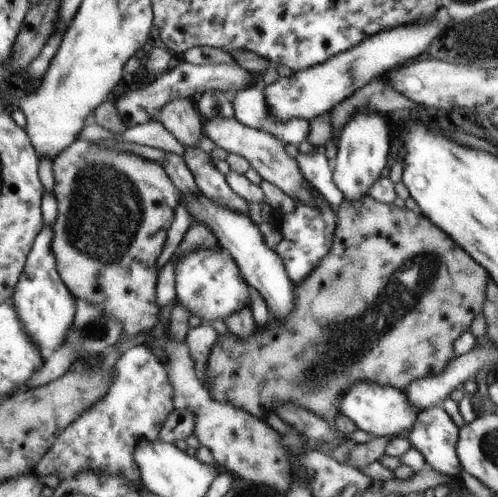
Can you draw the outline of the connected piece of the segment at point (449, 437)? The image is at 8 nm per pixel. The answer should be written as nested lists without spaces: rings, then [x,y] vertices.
[[[442,408],[421,410],[405,437],[410,446],[421,454],[426,467],[461,480],[461,466],[456,452],[458,428]]]

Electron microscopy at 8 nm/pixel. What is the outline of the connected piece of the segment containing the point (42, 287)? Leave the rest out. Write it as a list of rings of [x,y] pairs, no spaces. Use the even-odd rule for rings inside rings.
[[[45,225],[38,234],[34,250],[31,251],[26,264],[26,270],[22,271],[22,278],[11,300],[18,310],[26,331],[42,350],[45,361],[66,344],[66,339],[74,324],[74,316],[78,312],[77,297],[70,291],[70,288],[67,288],[60,275],[58,260],[52,249],[53,239],[53,227]]]

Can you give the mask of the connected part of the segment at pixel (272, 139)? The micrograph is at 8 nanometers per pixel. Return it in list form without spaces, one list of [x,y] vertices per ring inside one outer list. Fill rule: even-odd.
[[[214,116],[209,120],[204,119],[204,132],[215,142],[217,147],[224,148],[230,153],[244,156],[251,163],[252,168],[266,181],[277,186],[285,192],[294,202],[301,201],[308,205],[316,203],[317,192],[313,193],[313,185],[306,179],[302,173],[296,158],[291,158],[285,150],[285,143],[279,140],[274,134],[256,129],[243,124],[237,117],[223,118],[223,116]]]

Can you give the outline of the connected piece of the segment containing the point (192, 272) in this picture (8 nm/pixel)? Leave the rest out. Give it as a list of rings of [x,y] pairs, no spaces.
[[[199,249],[188,253],[176,266],[177,300],[189,307],[203,322],[219,320],[219,318],[225,322],[234,312],[243,307],[250,307],[251,293],[255,293],[254,288],[247,284],[240,272],[238,262],[227,250]]]

